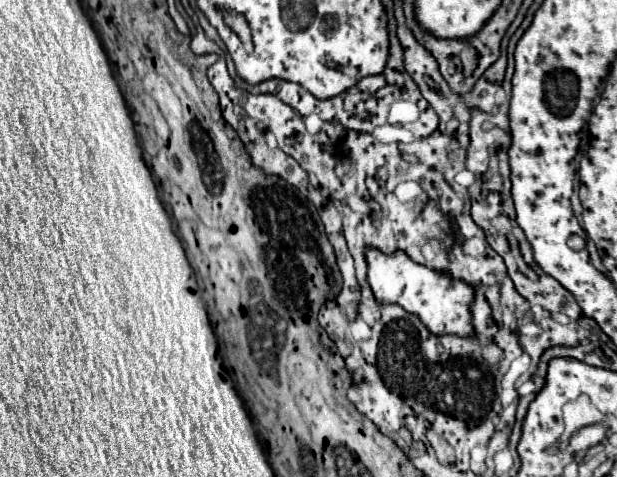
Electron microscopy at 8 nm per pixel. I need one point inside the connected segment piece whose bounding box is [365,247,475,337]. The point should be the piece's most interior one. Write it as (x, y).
(443, 303)

